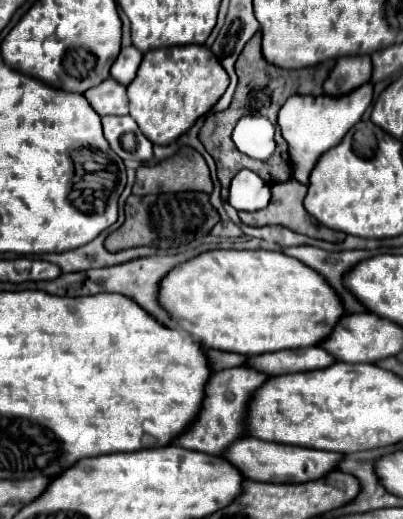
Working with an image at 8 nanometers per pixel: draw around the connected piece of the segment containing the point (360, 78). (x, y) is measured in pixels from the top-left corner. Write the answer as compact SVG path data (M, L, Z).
M346 55L340 57L330 77L324 83L324 93L328 95L346 95L356 87L370 81L372 63L370 55Z

